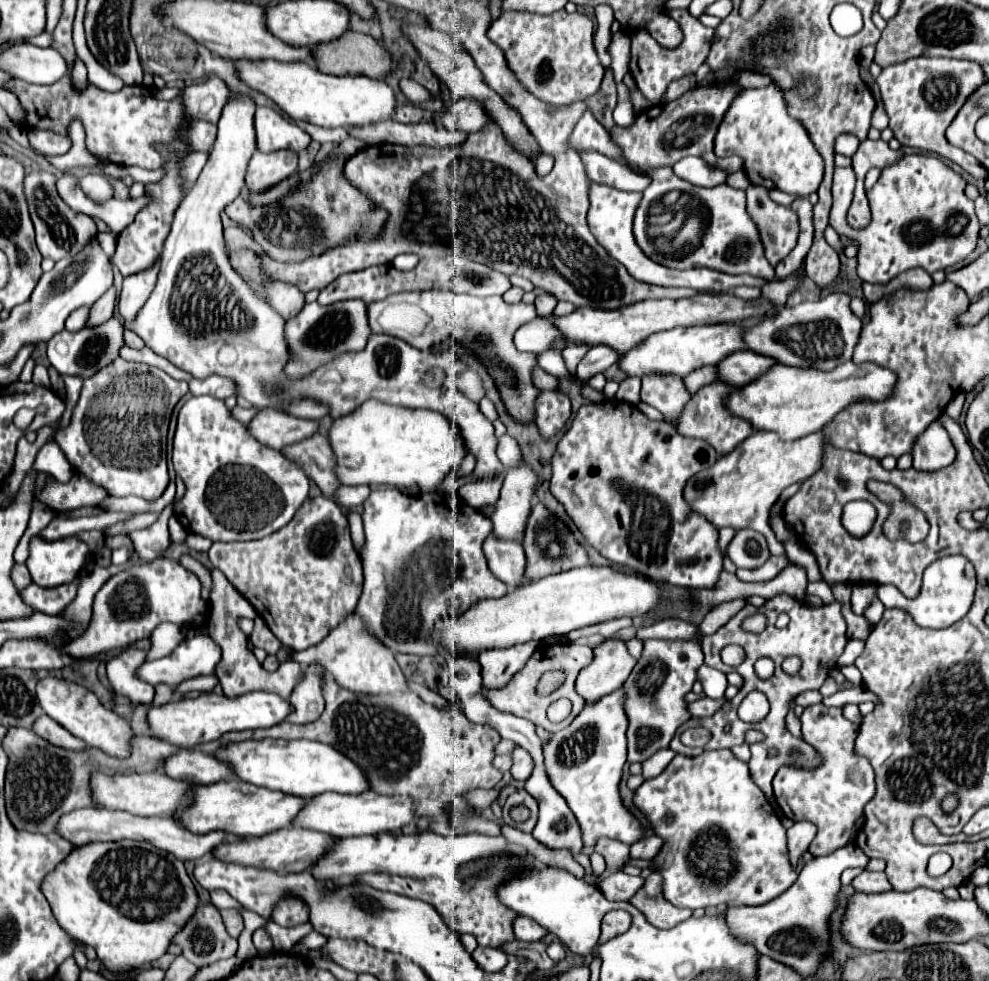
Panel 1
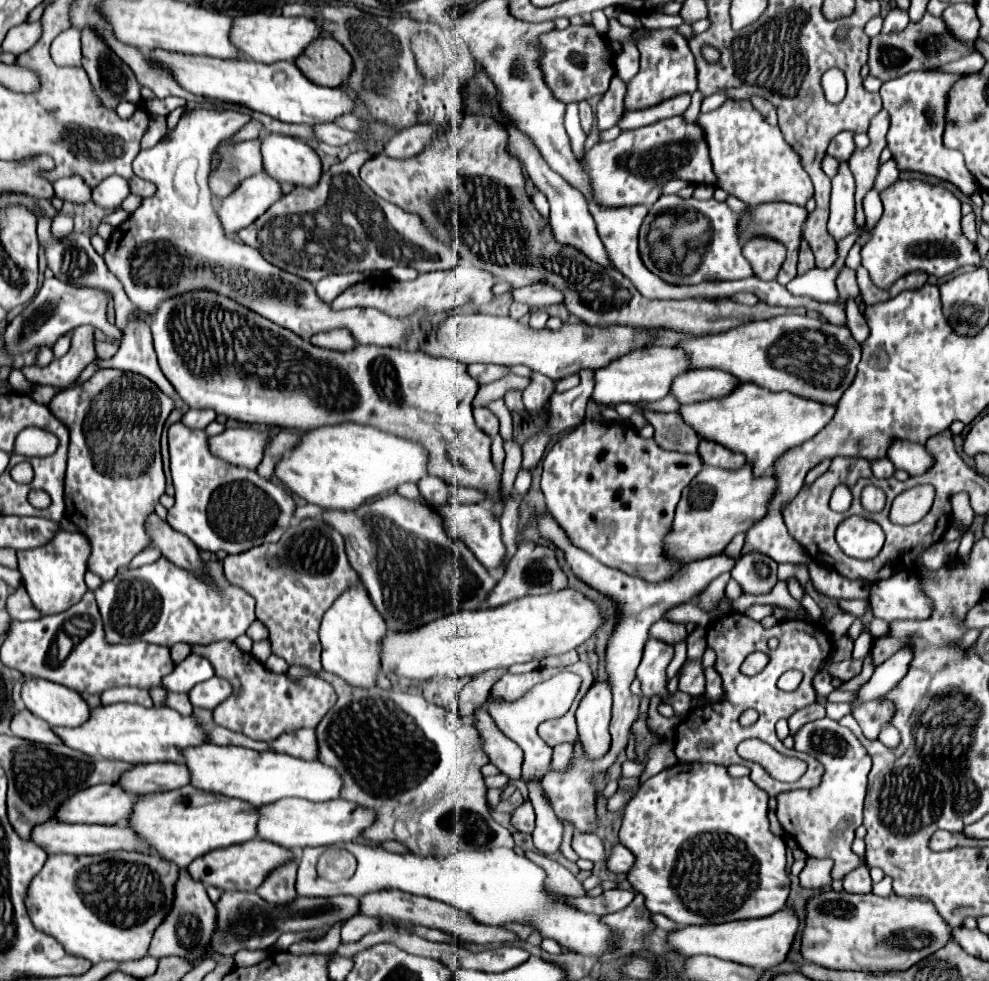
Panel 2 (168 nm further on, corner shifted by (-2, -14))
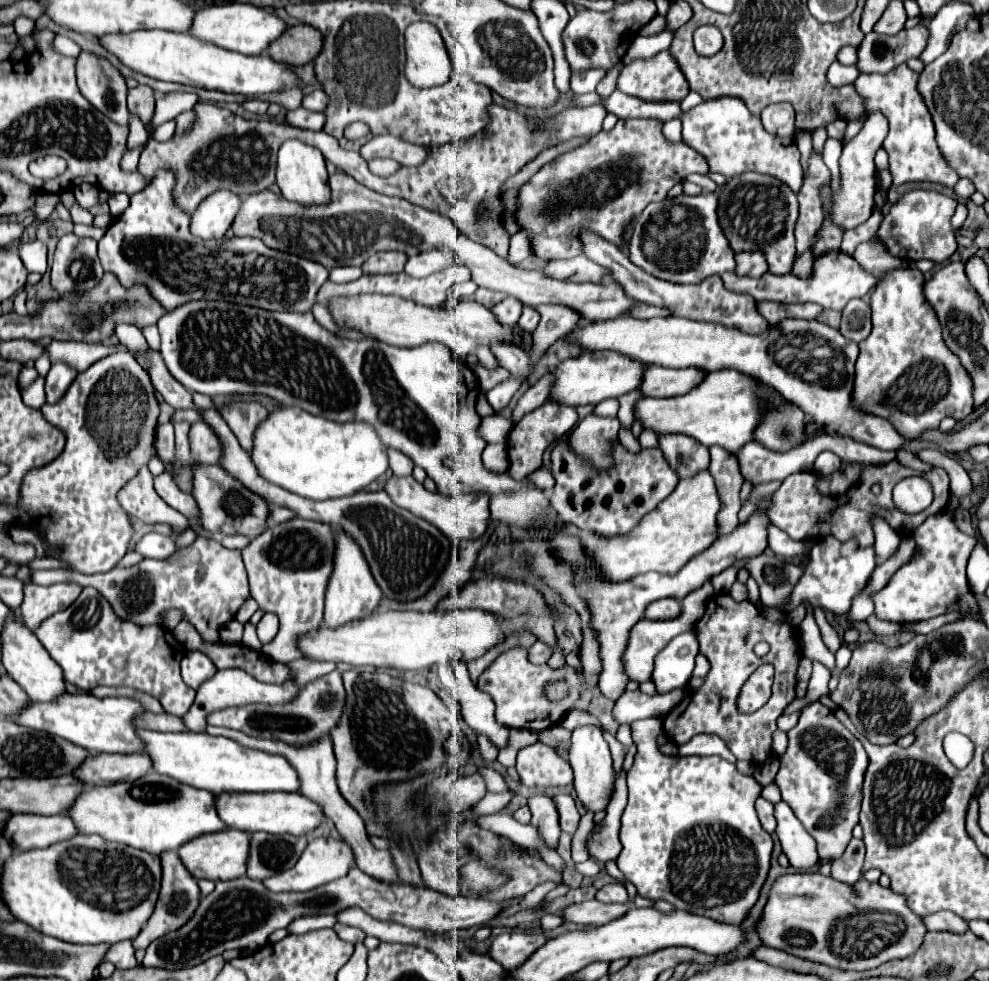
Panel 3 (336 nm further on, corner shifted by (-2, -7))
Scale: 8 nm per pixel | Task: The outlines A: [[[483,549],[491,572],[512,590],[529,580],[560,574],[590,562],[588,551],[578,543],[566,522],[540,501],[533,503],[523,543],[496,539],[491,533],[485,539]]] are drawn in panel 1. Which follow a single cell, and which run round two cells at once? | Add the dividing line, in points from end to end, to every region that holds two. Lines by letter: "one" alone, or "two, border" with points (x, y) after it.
A: two, border (523, 543), (522, 549), (526, 559), (525, 575), (529, 579)

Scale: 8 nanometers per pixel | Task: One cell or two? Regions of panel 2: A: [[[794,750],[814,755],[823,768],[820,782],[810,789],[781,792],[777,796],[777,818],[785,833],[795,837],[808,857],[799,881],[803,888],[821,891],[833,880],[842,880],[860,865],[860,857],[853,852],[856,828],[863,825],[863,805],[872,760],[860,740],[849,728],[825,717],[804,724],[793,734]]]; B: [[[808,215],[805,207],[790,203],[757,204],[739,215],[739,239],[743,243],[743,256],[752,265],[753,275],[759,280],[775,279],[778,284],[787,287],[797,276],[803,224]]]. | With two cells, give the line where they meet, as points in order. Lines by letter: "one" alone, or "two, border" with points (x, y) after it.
A: two, border (808, 856), (828, 858), (832, 862), (830, 876), (833, 879)
B: two, border (743, 243), (752, 236), (766, 236), (784, 246), (785, 256), (775, 279)

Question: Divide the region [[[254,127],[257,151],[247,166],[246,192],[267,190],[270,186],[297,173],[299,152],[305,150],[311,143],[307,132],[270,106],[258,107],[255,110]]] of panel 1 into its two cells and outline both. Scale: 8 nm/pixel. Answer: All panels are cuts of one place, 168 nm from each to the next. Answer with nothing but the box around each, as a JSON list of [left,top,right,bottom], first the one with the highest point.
[[254,106,311,153],[246,150,298,192]]

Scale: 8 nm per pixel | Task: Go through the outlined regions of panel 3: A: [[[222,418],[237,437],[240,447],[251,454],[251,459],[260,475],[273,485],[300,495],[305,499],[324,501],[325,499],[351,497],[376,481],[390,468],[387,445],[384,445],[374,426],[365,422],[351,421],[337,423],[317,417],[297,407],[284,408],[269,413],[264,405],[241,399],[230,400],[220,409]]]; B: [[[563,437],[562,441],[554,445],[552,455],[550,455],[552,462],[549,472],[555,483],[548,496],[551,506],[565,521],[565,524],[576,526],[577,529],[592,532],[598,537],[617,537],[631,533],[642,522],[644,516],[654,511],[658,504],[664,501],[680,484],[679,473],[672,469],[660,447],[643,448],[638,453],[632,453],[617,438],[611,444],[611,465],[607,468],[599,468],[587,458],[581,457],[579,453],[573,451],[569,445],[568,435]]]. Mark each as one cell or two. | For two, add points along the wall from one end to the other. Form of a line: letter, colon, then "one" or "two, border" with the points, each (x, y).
A: two, border (269, 413), (255, 429), (251, 454)
B: one

